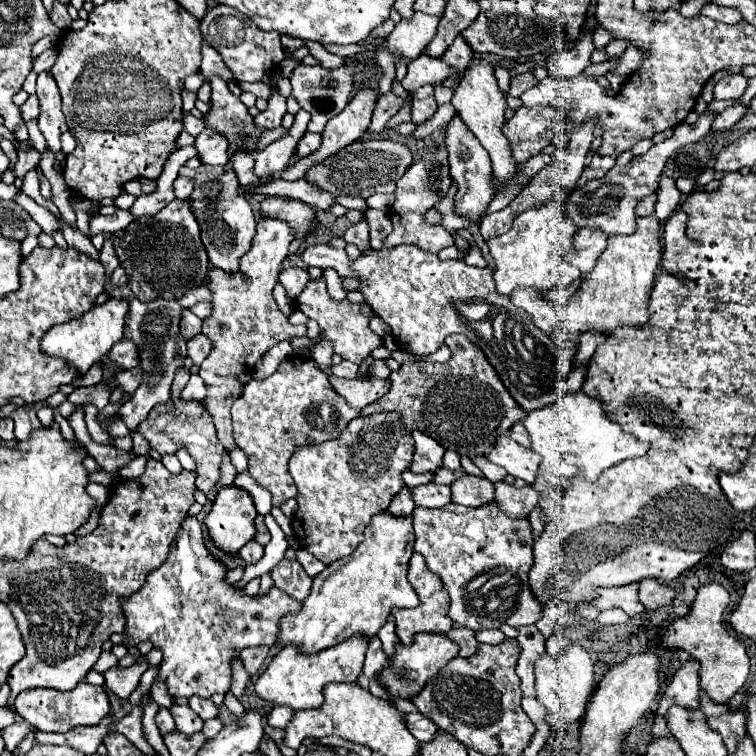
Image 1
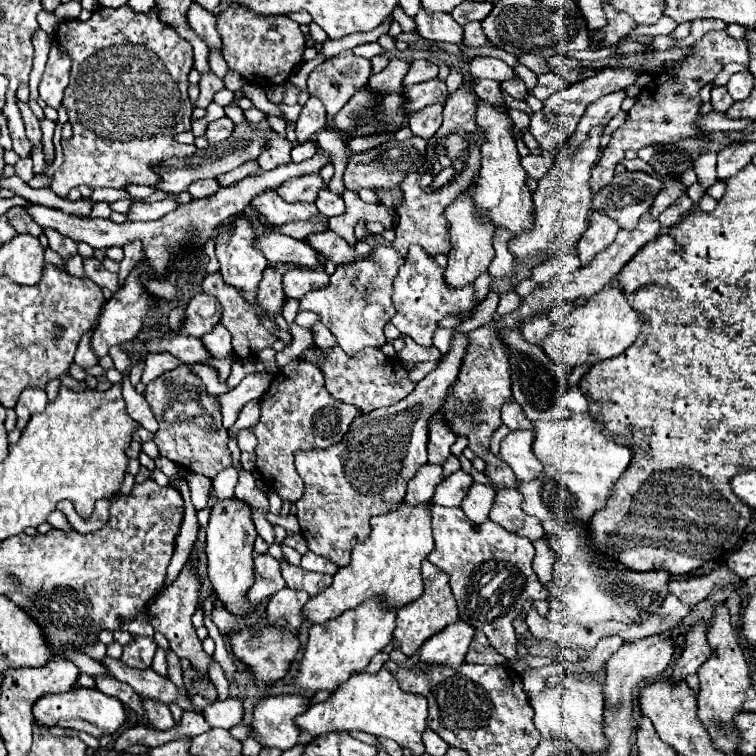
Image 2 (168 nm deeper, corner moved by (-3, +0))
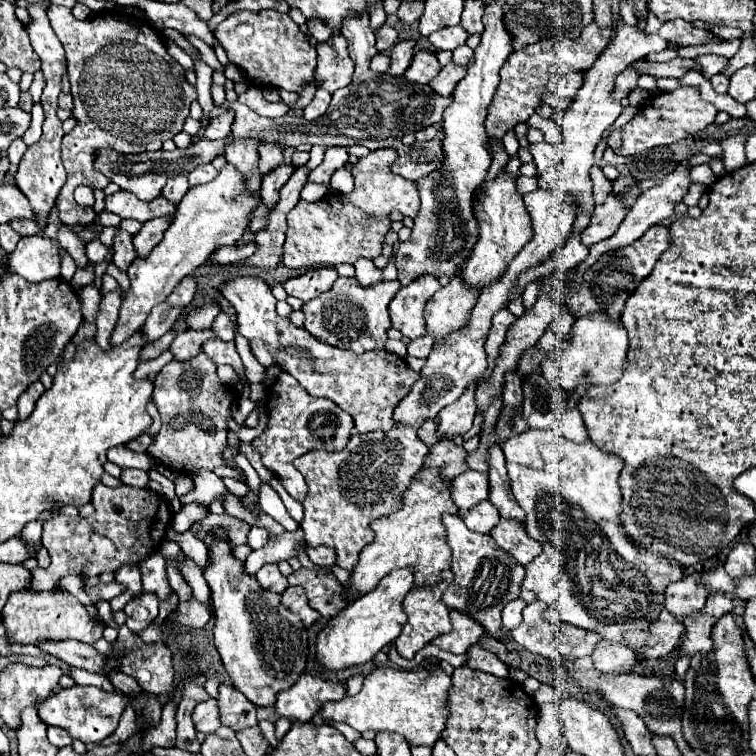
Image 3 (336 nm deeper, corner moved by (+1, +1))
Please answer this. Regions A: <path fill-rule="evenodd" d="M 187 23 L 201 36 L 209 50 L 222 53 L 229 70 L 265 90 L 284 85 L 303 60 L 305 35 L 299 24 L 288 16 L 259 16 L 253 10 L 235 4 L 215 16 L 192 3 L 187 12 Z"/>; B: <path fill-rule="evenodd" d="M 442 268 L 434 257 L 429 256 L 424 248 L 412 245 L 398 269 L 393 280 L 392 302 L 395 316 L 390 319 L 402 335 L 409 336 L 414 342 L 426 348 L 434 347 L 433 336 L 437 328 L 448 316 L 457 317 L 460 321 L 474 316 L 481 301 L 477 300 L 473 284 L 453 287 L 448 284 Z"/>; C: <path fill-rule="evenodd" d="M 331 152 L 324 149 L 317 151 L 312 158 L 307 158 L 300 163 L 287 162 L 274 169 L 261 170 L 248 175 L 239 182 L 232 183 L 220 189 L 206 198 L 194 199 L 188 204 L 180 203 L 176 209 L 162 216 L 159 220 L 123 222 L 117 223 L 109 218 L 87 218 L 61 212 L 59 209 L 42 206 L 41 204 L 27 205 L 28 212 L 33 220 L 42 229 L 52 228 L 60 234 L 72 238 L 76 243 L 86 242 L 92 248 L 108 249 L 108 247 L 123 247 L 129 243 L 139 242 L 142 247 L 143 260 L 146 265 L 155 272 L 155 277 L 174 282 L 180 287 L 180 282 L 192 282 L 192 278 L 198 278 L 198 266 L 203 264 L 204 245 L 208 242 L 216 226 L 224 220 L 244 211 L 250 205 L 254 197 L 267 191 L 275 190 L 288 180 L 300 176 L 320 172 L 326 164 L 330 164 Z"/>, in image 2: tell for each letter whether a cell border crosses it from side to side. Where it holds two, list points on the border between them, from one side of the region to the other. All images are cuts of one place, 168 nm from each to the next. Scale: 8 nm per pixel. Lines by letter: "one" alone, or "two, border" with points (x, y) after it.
A: two, border (217, 16), (215, 27), (221, 39), (221, 51)
B: one
C: one

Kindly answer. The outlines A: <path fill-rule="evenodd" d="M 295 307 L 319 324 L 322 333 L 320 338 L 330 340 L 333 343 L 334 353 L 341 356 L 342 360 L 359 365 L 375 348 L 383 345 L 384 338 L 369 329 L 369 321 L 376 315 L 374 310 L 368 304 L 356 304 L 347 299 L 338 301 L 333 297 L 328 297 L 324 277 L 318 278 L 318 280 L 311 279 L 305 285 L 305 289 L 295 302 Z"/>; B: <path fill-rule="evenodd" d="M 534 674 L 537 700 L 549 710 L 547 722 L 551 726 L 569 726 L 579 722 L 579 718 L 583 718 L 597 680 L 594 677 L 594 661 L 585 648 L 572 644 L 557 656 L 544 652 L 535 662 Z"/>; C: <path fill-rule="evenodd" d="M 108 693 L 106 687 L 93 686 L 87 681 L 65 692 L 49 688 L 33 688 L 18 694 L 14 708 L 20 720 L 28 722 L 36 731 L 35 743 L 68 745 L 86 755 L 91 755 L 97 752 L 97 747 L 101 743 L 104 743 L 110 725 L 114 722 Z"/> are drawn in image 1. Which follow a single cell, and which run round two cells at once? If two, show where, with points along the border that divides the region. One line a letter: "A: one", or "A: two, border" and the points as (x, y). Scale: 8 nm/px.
A: one
B: one
C: two, border (110, 714), (96, 725), (70, 727), (63, 732), (36, 731)

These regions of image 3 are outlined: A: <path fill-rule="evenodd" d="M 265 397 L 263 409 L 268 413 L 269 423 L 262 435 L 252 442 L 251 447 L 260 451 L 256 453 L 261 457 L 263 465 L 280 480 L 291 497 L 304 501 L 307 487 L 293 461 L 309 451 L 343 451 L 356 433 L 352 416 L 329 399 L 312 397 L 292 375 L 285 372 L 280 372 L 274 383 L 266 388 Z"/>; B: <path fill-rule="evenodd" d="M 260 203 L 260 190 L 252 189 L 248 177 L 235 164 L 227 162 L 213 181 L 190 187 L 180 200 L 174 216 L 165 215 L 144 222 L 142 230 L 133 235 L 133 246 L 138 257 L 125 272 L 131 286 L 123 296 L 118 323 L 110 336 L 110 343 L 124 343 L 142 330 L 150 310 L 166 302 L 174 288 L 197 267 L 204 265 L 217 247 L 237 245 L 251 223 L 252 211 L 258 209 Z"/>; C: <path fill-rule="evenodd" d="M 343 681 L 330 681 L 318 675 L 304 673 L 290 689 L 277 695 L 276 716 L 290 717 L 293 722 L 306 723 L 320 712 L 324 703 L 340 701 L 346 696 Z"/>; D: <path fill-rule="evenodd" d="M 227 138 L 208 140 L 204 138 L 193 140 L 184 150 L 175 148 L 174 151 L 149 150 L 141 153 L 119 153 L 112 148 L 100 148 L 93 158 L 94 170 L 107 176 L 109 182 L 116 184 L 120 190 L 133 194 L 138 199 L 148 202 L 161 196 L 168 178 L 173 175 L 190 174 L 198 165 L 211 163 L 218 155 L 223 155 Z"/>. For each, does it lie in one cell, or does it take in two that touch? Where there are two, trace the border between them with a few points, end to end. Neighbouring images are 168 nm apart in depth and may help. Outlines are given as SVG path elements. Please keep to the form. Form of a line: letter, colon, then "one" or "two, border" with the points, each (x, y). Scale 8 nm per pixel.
A: one
B: two, border (173, 216), (173, 220), (167, 227), (160, 242), (146, 256), (138, 256)
C: one
D: one

